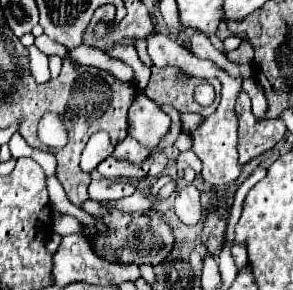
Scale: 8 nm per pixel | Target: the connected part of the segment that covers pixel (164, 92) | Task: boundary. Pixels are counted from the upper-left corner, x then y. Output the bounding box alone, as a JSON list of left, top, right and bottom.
[145,67,215,115]

